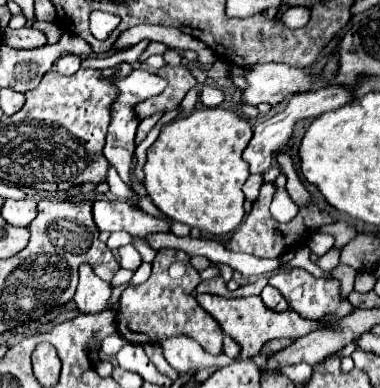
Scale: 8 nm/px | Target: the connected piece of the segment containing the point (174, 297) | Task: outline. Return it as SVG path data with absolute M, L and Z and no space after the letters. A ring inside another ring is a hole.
M158 249L154 263L152 263L152 275L148 281L140 283L140 285L130 285L128 289L124 289L122 297L120 297L120 311L116 317L116 327L118 333L130 341L130 343L162 343L168 337L178 337L178 335L186 335L192 337L194 341L198 341L204 351L212 353L212 355L220 355L222 353L222 329L216 325L214 317L208 317L208 313L204 313L204 309L200 309L198 301L194 299L194 289L200 283L200 275L198 271L188 263L190 255L178 249ZM176 261L186 263L186 273L180 279L172 279L168 275L168 267ZM128 333L144 333L148 337L128 337Z

